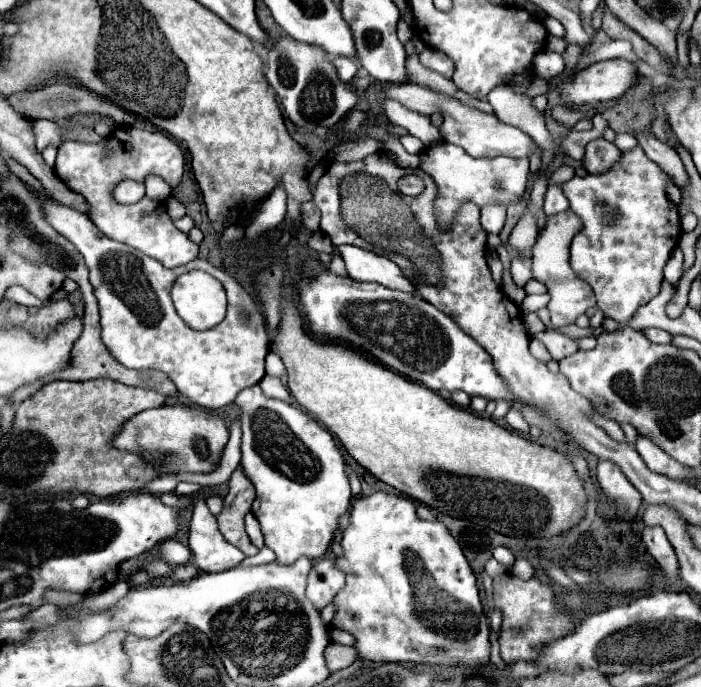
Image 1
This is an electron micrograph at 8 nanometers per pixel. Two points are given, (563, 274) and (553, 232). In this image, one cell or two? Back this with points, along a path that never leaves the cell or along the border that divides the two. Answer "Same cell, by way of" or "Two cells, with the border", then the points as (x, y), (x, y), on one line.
Same cell, by way of (556, 253)

